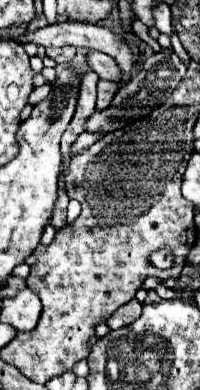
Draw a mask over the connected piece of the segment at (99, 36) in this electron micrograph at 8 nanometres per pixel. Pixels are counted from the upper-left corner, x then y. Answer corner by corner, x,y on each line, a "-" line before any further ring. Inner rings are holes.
53,24
39,28
33,34
23,34
17,38
17,42
33,42
39,46
77,46
77,48
93,48
99,52
109,54
121,68
123,76
121,82
131,80
131,68
133,68
133,52
129,44
111,32
109,28
97,26
97,24

